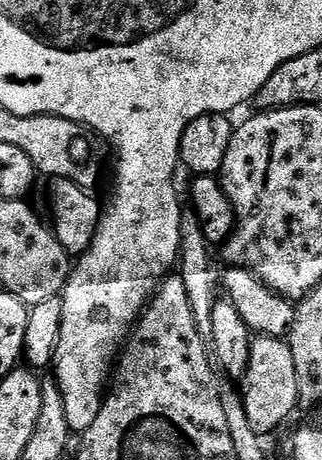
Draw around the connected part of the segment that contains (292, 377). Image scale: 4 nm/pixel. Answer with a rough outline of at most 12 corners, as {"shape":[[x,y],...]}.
{"shape":[[251,341],[240,382],[259,436],[300,406],[289,341]]}

